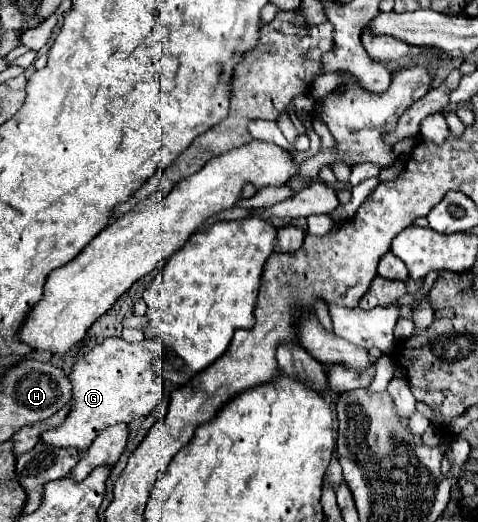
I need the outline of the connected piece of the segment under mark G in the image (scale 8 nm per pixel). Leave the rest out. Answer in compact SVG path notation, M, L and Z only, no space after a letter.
M109 337L91 349L75 363L69 375L73 383L73 405L69 417L57 429L45 431L41 441L51 447L77 447L79 451L85 451L103 429L149 415L163 395L163 379L155 371L161 351L163 347L155 339L127 343L121 337Z

